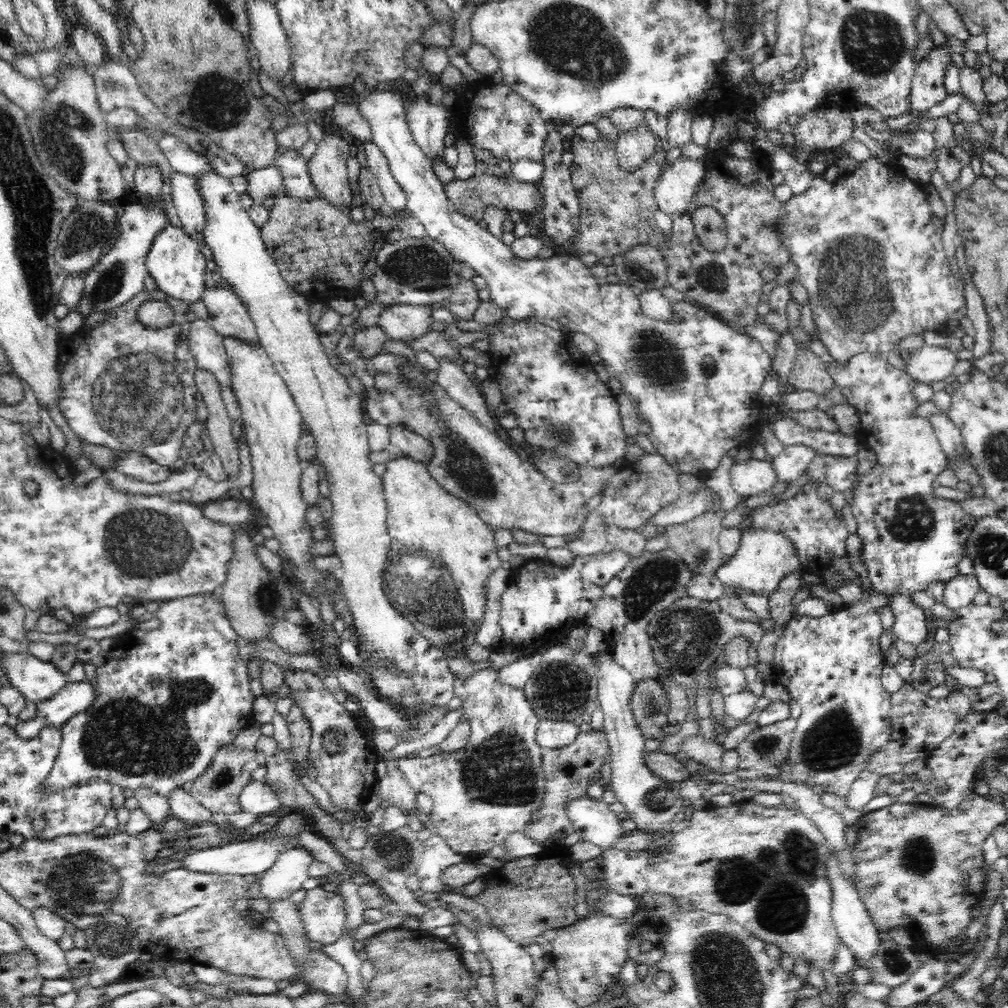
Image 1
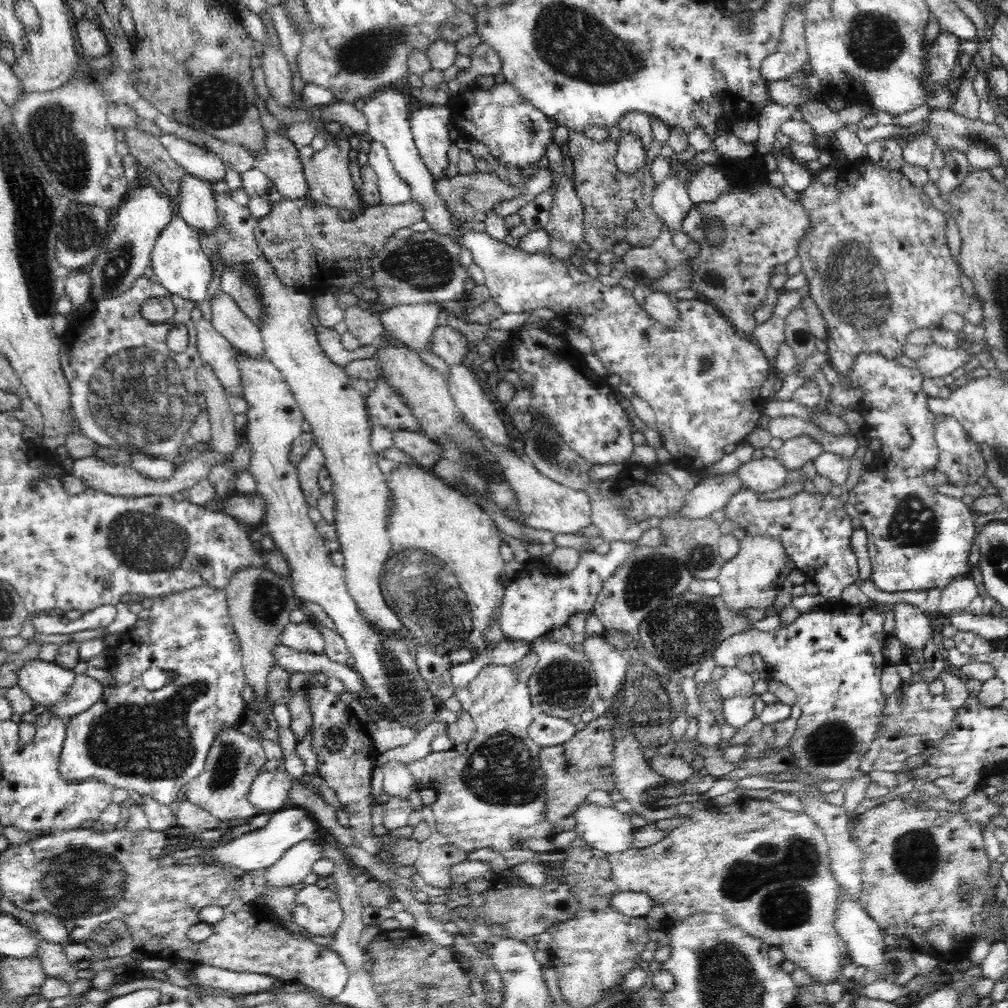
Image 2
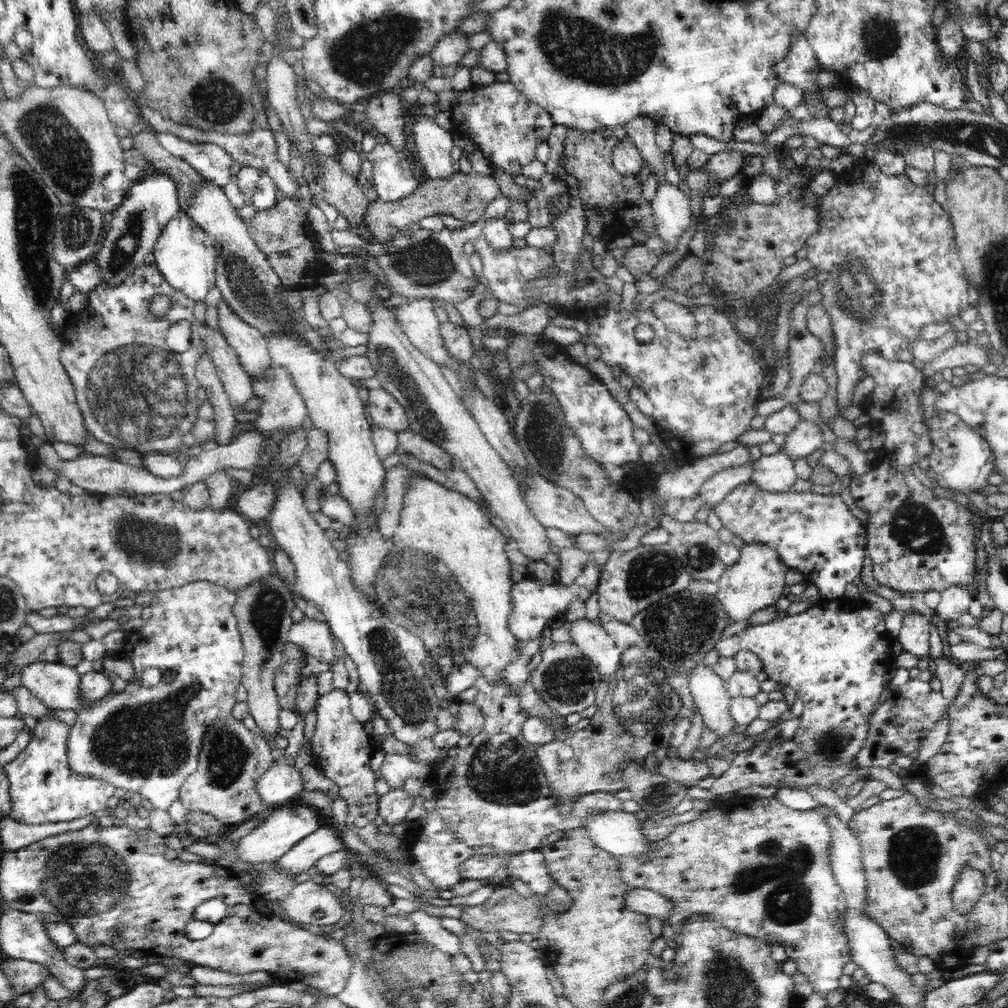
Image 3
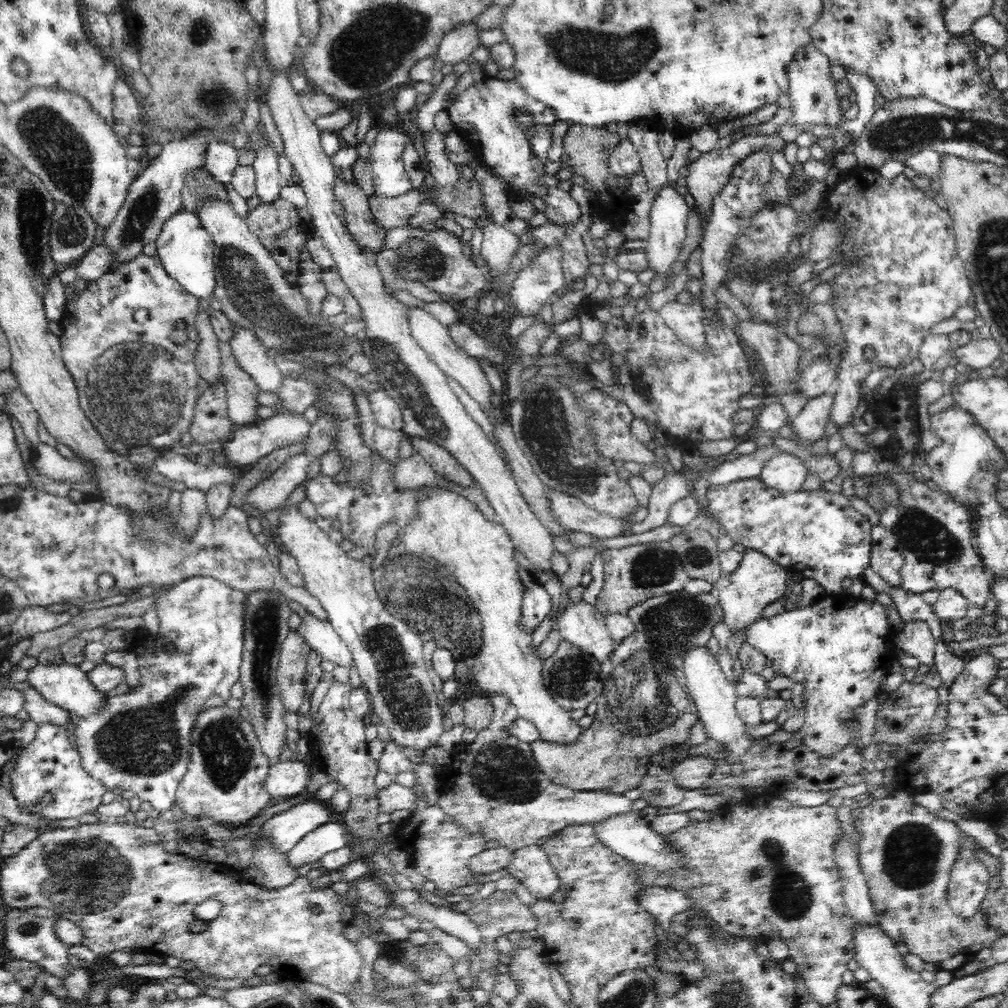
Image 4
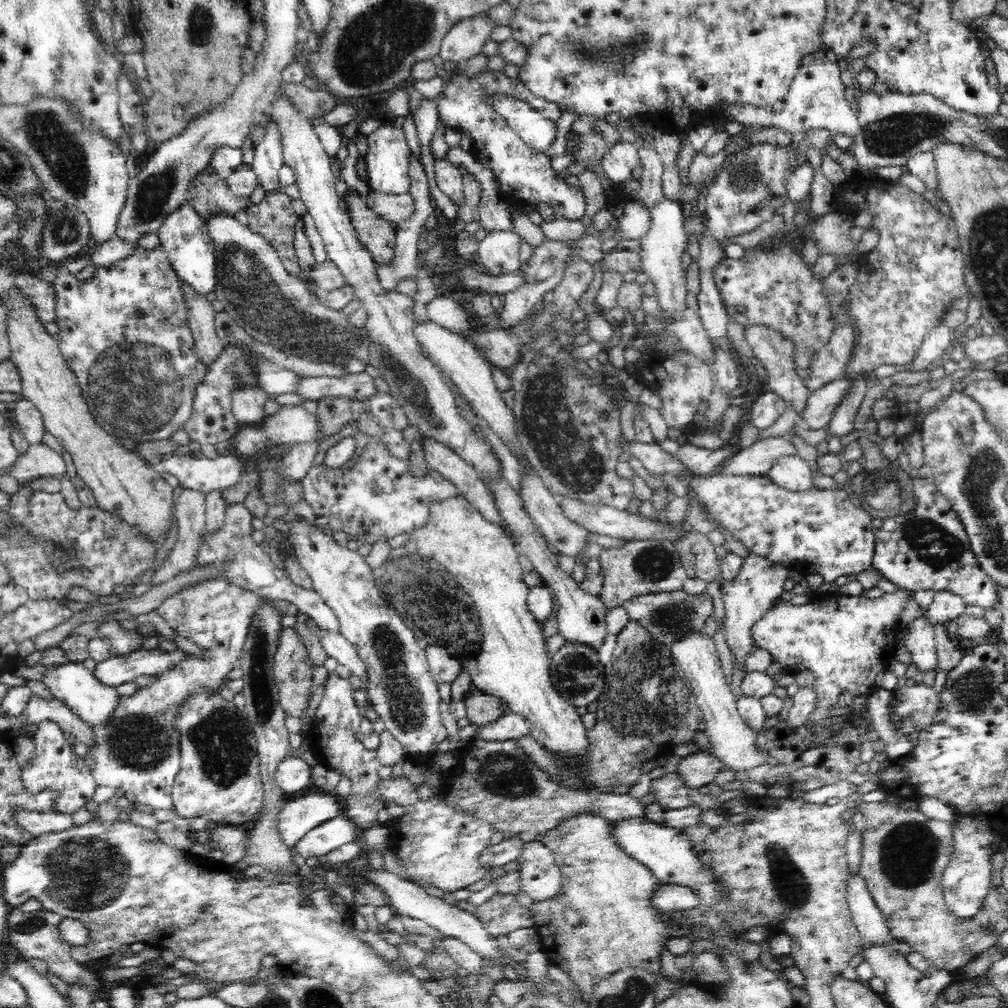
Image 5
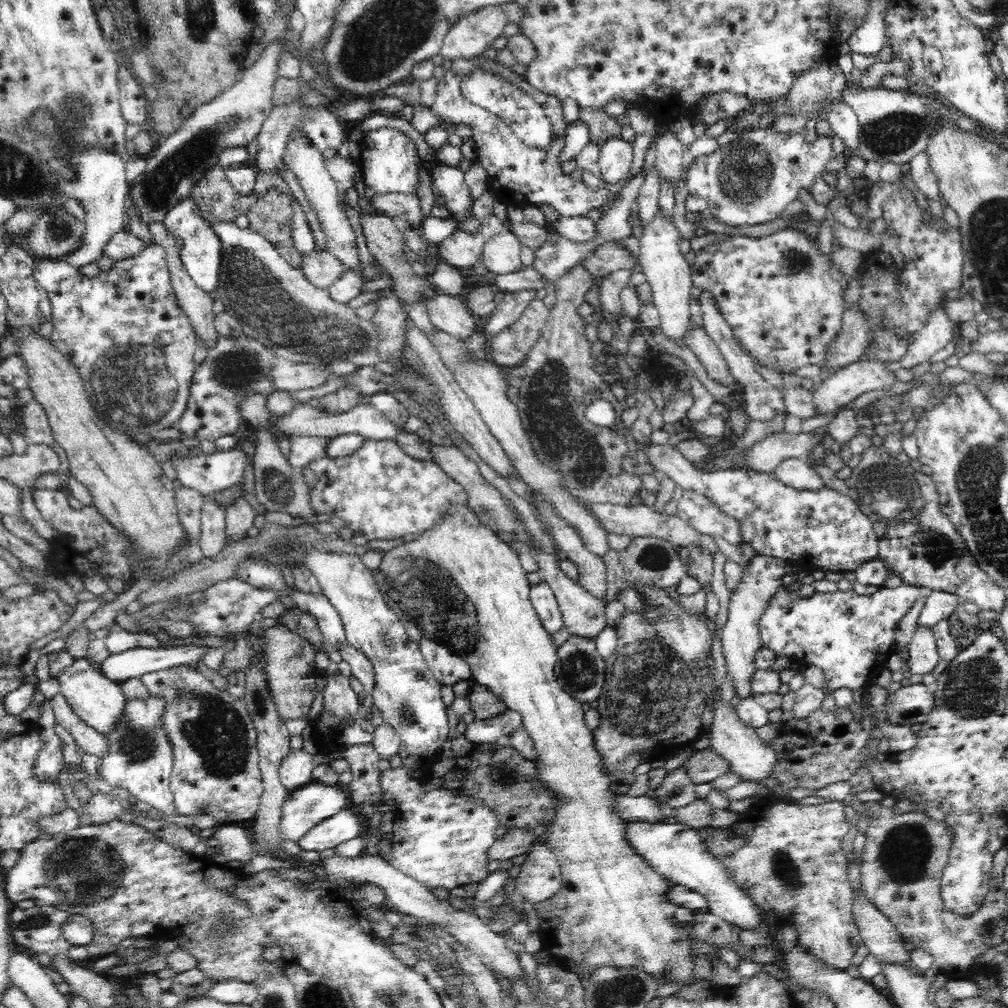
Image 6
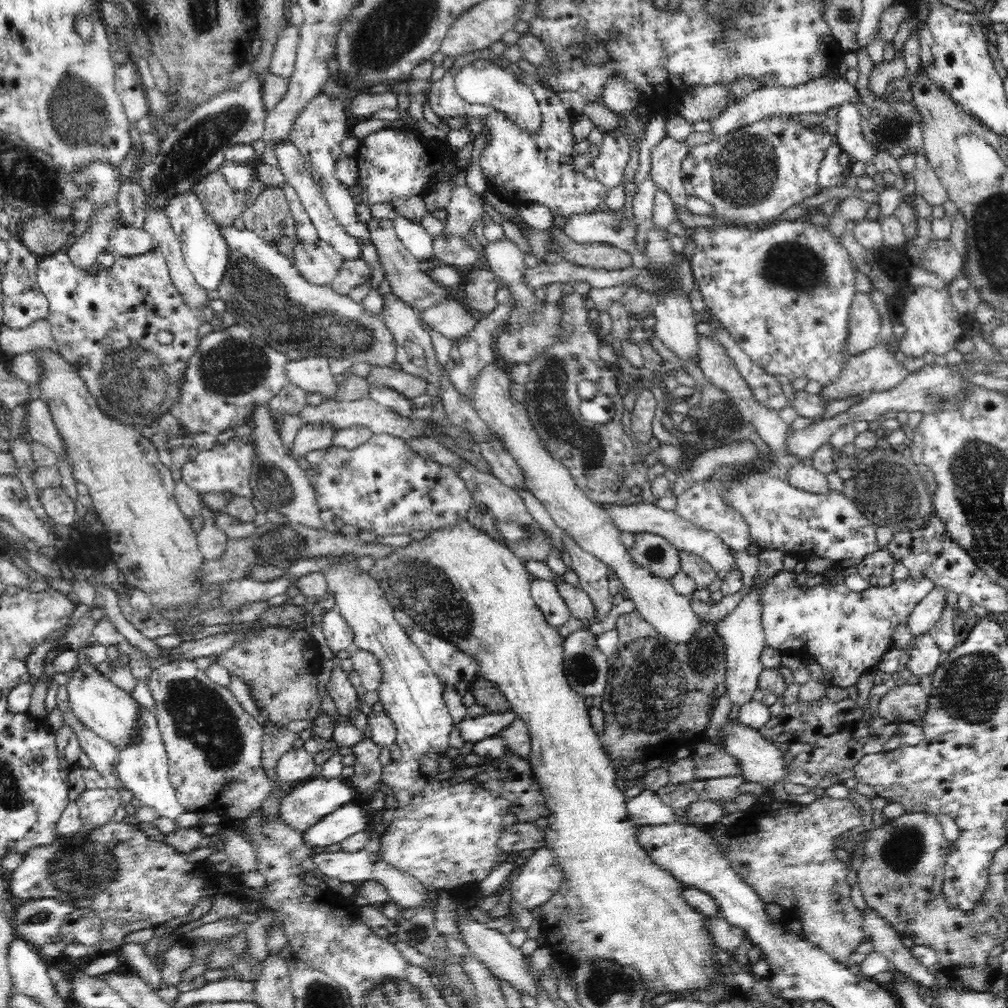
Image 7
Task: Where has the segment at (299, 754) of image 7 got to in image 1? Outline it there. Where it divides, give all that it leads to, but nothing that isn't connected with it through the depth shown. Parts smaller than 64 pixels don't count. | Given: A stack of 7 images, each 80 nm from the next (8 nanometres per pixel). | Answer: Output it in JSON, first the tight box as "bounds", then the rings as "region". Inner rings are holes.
{"bounds":[238,779,282,817],"region":[[[262,779],[250,781],[240,792],[238,799],[241,811],[254,817],[260,814],[272,814],[282,807],[274,789],[266,785]]]}

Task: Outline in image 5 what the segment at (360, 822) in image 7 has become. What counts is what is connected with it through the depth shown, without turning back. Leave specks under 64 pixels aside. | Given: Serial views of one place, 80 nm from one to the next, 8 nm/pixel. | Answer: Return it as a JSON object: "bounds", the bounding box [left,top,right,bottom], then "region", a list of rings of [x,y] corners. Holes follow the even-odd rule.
{"bounds":[292,813,358,861],"region":[[[342,813],[308,832],[292,850],[295,850],[304,861],[310,857],[318,858],[328,855],[348,842],[356,841],[356,832],[358,828],[355,828]]]}

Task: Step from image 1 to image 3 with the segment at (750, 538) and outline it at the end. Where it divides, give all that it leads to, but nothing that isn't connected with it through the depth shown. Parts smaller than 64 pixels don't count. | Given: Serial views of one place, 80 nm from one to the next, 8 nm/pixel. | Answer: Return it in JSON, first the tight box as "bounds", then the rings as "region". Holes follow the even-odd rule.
{"bounds":[715,542,789,623],"region":[[[757,542],[754,544],[744,543],[740,558],[734,564],[726,566],[722,576],[717,580],[719,589],[715,597],[720,601],[732,623],[747,621],[760,608],[784,603],[782,600],[782,592],[786,586],[784,577],[789,569],[789,566],[781,561],[775,548]]]}

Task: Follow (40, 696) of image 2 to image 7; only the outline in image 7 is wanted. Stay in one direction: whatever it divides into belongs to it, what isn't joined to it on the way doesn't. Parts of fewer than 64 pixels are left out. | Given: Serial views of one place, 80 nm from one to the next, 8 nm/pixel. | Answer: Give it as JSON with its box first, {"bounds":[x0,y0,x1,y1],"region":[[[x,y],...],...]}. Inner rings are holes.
{"bounds":[65,652,140,749],"region":[[[83,652],[79,653],[76,667],[70,671],[72,675],[65,686],[73,713],[81,723],[117,749],[132,744],[136,740],[136,722],[140,704],[132,699],[130,693],[120,689],[98,672],[96,667],[88,662]]]}

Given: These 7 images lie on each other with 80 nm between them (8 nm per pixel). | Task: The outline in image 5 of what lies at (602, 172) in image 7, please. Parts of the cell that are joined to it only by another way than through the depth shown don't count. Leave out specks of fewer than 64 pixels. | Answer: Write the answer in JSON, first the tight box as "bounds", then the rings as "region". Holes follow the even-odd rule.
{"bounds":[600,142,639,183],"region":[[[630,142],[612,145],[600,161],[605,176],[620,183],[631,177],[632,169],[638,164],[639,152]]]}

